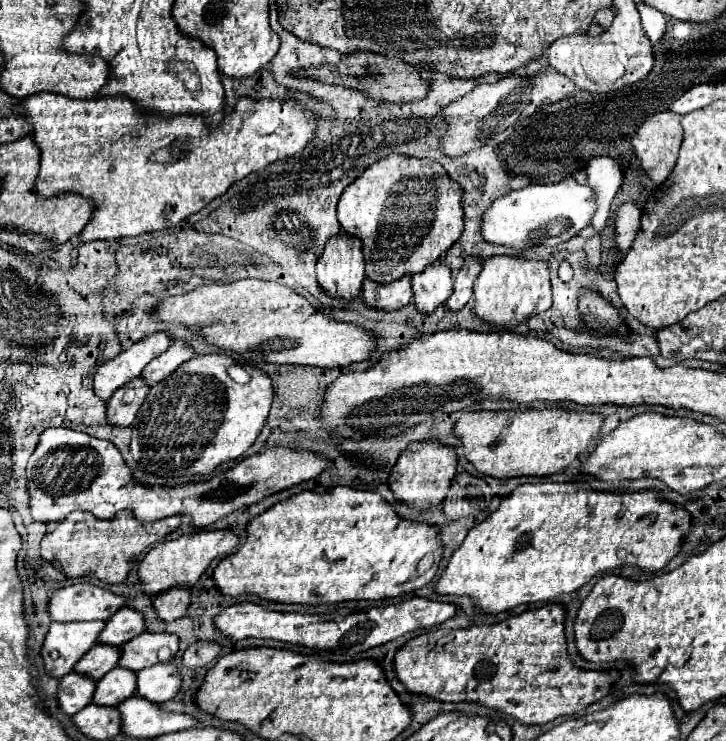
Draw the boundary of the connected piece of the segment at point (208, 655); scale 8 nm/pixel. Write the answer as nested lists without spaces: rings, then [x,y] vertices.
[[[196,641],[192,643],[186,651],[184,651],[184,665],[192,667],[192,669],[200,669],[204,665],[208,665],[212,659],[218,657],[222,645],[214,643],[214,641]]]

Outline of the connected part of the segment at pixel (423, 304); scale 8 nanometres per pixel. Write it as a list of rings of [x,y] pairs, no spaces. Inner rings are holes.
[[[438,259],[428,265],[424,271],[412,275],[412,303],[422,313],[432,313],[438,305],[446,303],[452,295],[452,271],[450,267]]]

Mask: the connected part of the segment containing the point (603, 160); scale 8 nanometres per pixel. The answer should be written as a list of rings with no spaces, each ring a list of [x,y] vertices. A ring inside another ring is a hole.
[[[604,155],[604,157],[594,157],[586,165],[586,173],[588,173],[588,185],[596,189],[596,199],[598,199],[598,209],[596,217],[592,219],[592,225],[602,231],[610,215],[610,203],[618,187],[622,185],[622,171],[612,157]]]

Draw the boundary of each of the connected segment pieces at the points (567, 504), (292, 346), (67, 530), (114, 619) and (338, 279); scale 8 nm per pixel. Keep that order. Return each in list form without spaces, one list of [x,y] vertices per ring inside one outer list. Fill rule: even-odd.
[[[536,481],[536,483],[522,483],[518,485],[510,495],[506,495],[500,503],[500,507],[490,513],[488,519],[484,519],[482,523],[478,523],[464,539],[464,543],[460,545],[460,549],[452,555],[452,559],[448,561],[448,567],[444,569],[444,573],[440,575],[438,583],[436,583],[436,593],[442,593],[442,595],[470,595],[474,597],[476,601],[476,607],[480,607],[484,613],[500,613],[500,611],[508,611],[516,605],[522,605],[522,603],[538,603],[538,601],[548,601],[552,597],[558,597],[562,593],[572,593],[576,591],[578,587],[582,587],[584,583],[588,583],[592,577],[596,575],[606,575],[606,573],[612,573],[614,569],[618,567],[626,567],[626,565],[632,565],[632,567],[640,567],[640,569],[648,569],[648,571],[654,571],[654,569],[662,569],[664,565],[668,565],[676,555],[678,551],[682,549],[682,543],[686,539],[686,535],[690,533],[692,529],[692,517],[688,511],[684,511],[684,507],[672,503],[672,501],[666,501],[660,497],[660,493],[656,489],[644,489],[644,491],[622,491],[622,493],[616,493],[616,491],[594,491],[590,487],[586,487],[588,483],[586,481],[566,481],[566,483],[554,483],[554,481]]]
[[[240,279],[228,285],[204,285],[194,291],[168,297],[156,309],[156,317],[162,321],[184,321],[204,335],[208,343],[236,351],[256,363],[348,367],[352,363],[366,361],[378,343],[378,335],[374,331],[350,321],[336,321],[292,287],[260,279]]]
[[[76,509],[42,539],[40,555],[52,563],[56,561],[60,569],[66,573],[66,577],[84,578],[86,575],[92,579],[100,579],[104,583],[124,583],[134,559],[142,555],[144,549],[152,547],[154,543],[160,543],[168,533],[180,527],[180,523],[182,515],[142,523],[130,509],[120,511],[112,519],[98,519],[88,511]]]
[[[132,607],[120,609],[120,613],[114,613],[108,619],[108,625],[104,627],[104,633],[100,633],[100,643],[106,645],[124,645],[132,637],[140,635],[146,631],[146,621],[144,613],[136,611]]]
[[[338,231],[326,241],[326,247],[316,263],[318,281],[332,297],[352,299],[362,291],[364,257],[360,239]]]

